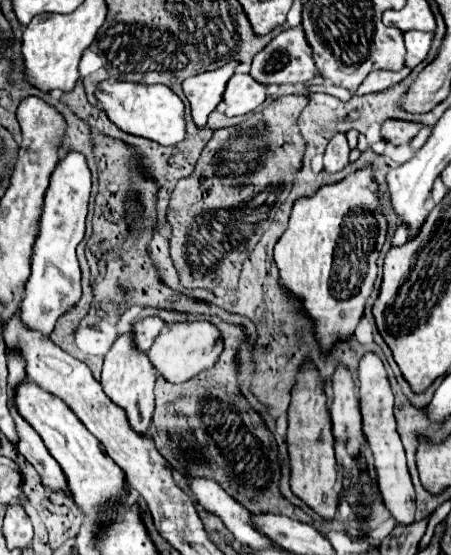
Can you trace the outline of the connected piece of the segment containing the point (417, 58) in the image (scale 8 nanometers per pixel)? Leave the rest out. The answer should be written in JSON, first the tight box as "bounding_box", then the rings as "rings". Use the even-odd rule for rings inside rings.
{"bounding_box":[404,30,434,68],"rings":[[[410,30],[404,34],[404,40],[406,40],[406,66],[414,68],[418,66],[426,56],[428,56],[428,50],[432,46],[432,40],[434,40],[434,34],[432,32],[418,32],[418,30]]]}

